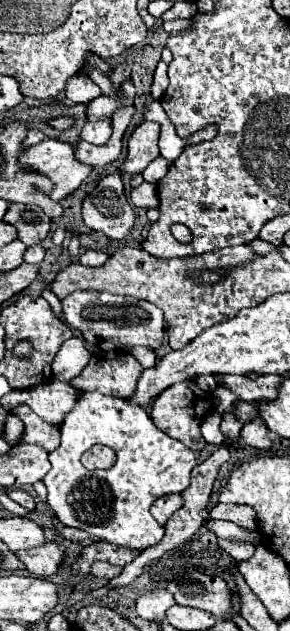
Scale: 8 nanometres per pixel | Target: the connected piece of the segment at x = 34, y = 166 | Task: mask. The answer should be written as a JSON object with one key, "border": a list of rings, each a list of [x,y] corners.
{"border":[[[45,138],[43,142],[25,148],[19,154],[21,166],[47,176],[53,182],[53,190],[49,192],[49,198],[59,202],[71,192],[75,192],[81,182],[91,174],[91,168],[77,162],[73,156],[73,148],[69,144],[63,144],[59,140]]]}

